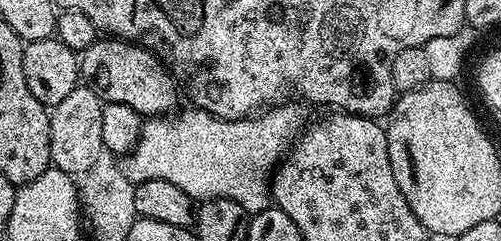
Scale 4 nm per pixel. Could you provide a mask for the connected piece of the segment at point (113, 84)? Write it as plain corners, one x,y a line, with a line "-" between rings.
99,38
90,46
86,57
79,63
79,73
98,92
103,103
126,104
143,116
164,116
176,108
179,94
177,82
157,57
138,43

